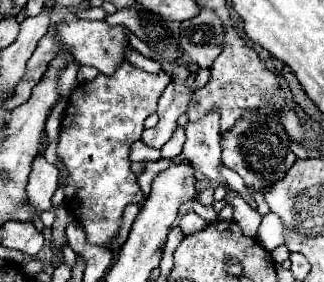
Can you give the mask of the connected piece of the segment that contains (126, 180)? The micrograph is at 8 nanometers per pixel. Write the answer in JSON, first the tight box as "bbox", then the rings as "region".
{"bbox":[57,61,169,247],"region":[[[123,61],[121,67],[111,75],[97,75],[89,83],[81,83],[75,87],[75,99],[69,101],[67,115],[61,121],[61,135],[59,135],[59,145],[57,145],[57,159],[65,167],[65,177],[59,177],[59,187],[65,191],[65,203],[71,199],[71,209],[75,211],[77,221],[83,225],[87,243],[99,245],[99,247],[109,247],[109,243],[117,237],[121,219],[123,219],[123,209],[129,203],[139,203],[145,199],[137,175],[131,171],[131,161],[129,161],[129,147],[141,139],[143,133],[143,121],[157,111],[157,101],[165,87],[169,85],[169,75],[149,75],[143,69]]]}

